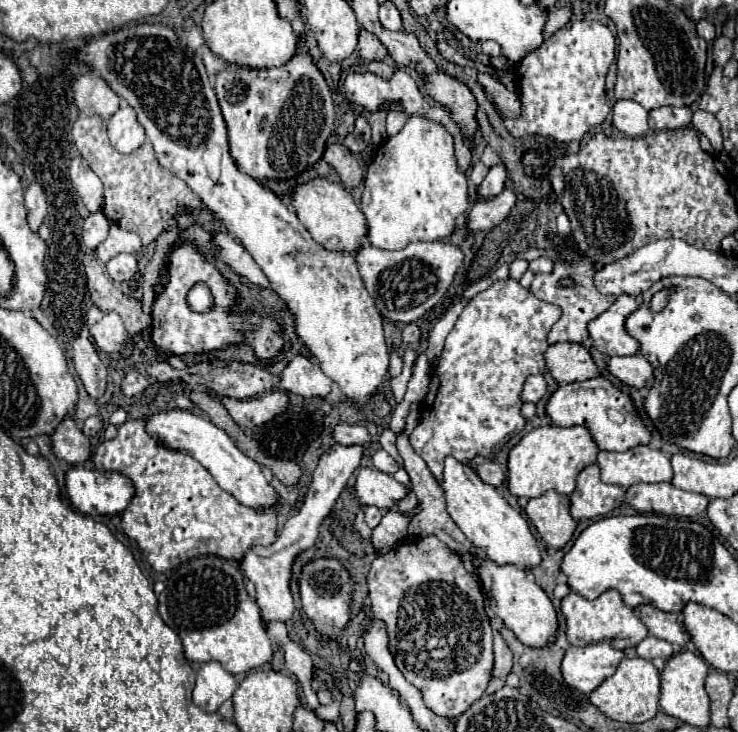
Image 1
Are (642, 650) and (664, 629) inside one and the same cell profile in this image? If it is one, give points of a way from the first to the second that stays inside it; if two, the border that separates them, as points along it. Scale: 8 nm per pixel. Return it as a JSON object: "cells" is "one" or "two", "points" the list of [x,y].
{"cells":"two","points":[[649,636],[654,636],[658,639],[668,641],[668,643],[672,643],[672,645],[675,645],[675,648],[677,650]]}

